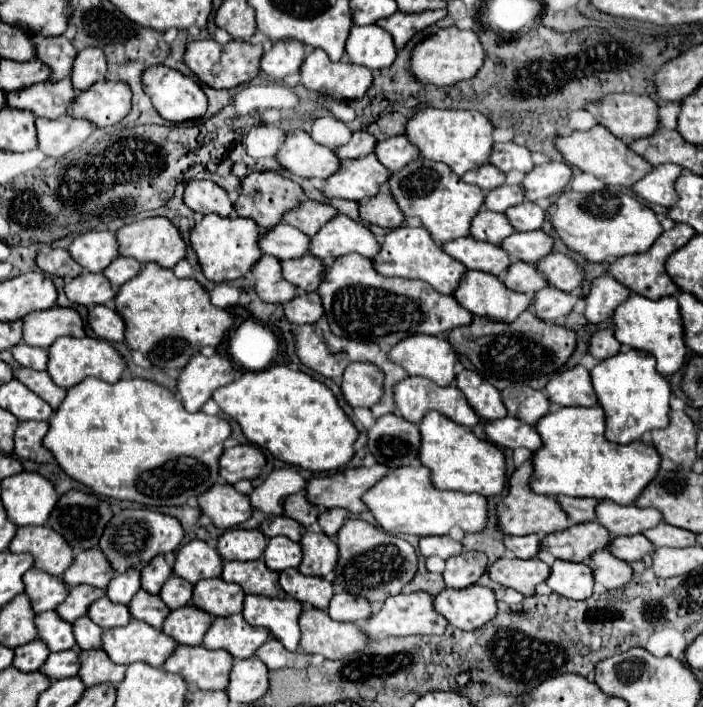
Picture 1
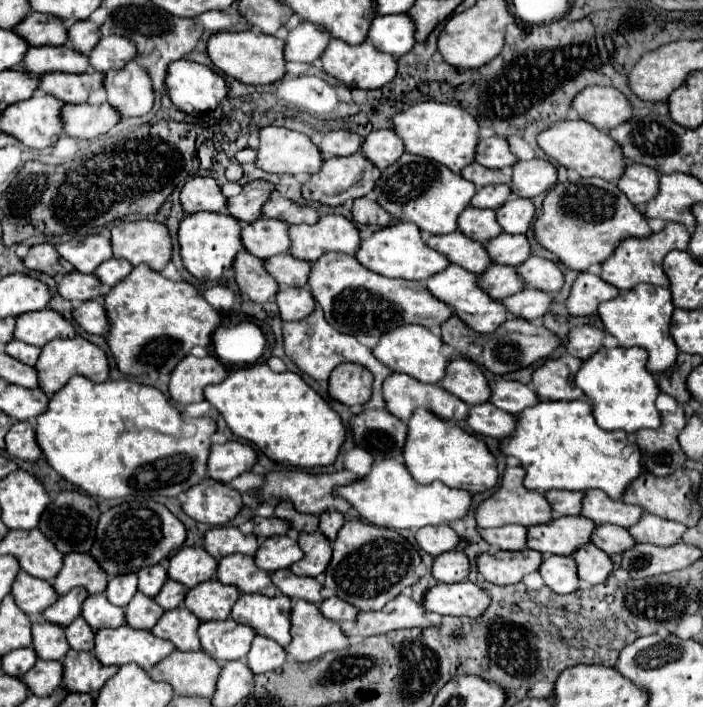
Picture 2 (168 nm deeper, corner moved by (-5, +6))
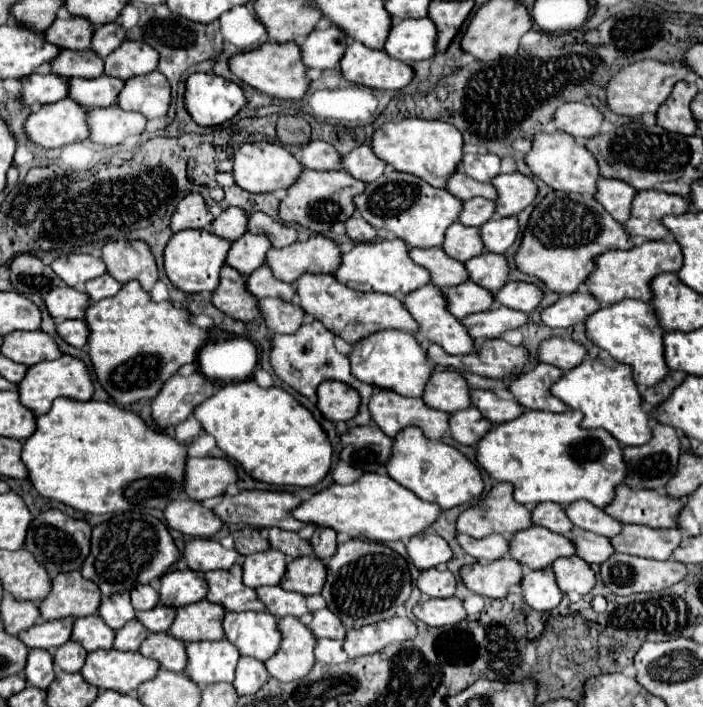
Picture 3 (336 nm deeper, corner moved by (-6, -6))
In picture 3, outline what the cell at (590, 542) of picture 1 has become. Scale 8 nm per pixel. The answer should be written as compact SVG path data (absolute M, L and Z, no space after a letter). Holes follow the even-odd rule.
M533 526L513 534L509 554L523 566L539 570L551 566L557 558L573 556L575 544L563 534L555 534L543 526Z

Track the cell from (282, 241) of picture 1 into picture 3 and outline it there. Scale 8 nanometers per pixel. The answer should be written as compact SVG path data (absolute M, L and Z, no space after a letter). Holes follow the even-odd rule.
M247 232L231 244L231 250L227 254L227 264L231 264L243 276L249 276L251 272L255 272L265 264L269 250L271 250L271 240L267 240L267 236Z

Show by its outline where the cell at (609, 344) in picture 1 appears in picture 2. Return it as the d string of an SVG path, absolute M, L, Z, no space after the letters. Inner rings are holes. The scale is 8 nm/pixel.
M576 326L568 332L566 350L568 350L568 354L572 354L576 358L586 360L596 350L600 350L602 338L604 338L604 332L594 328L594 326Z

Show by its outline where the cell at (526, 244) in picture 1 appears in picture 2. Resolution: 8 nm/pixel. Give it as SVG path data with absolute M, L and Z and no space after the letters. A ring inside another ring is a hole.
M504 232L484 244L490 262L502 266L518 266L530 256L530 244L526 236L506 236Z

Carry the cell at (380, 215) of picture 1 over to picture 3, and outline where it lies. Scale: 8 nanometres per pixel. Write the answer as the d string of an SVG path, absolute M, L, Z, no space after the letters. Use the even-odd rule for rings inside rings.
M349 218L345 222L347 228L347 236L355 242L371 242L377 238L377 228L371 228L371 224L367 224L367 220L363 218Z

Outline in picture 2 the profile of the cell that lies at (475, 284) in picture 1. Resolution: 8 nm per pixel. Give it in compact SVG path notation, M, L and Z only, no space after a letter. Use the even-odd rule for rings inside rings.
M450 264L446 270L434 274L432 278L428 278L426 282L426 288L428 292L448 304L452 308L452 312L474 332L478 334L492 334L508 316L506 312L502 312L502 304L498 300L492 300L488 298L480 288L478 288L478 276L470 276L470 272L462 272L462 268Z

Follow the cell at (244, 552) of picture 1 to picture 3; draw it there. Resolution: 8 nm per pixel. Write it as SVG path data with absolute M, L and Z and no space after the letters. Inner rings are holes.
M193 538L185 544L185 560L189 568L199 572L207 570L227 570L231 564L239 562L239 552L223 548L217 540L211 538Z

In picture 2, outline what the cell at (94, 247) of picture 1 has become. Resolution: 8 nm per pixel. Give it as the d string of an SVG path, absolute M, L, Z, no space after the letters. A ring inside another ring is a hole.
M100 234L86 236L84 240L70 240L58 244L56 250L64 260L68 260L74 266L74 270L82 274L92 274L104 260L112 258L110 240Z

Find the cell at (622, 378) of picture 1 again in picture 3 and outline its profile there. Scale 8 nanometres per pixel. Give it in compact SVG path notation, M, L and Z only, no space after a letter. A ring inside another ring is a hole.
M613 358L583 360L577 368L565 372L561 380L551 386L551 392L569 408L583 412L583 428L603 428L623 446L641 446L651 440L649 416L643 410L643 400L633 380L633 372Z

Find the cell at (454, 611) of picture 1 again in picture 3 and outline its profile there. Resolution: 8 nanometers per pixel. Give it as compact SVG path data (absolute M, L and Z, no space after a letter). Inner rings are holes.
M429 598L413 608L413 614L427 626L457 624L467 618L463 602L459 598Z

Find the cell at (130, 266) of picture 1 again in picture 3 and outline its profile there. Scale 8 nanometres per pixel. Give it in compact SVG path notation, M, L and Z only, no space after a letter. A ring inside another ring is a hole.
M103 274L103 276L99 276L99 278L89 280L87 286L85 286L85 292L89 294L89 298L91 298L93 302L99 302L99 300L103 300L103 298L115 296L121 288L123 288L123 284L115 282L113 276Z

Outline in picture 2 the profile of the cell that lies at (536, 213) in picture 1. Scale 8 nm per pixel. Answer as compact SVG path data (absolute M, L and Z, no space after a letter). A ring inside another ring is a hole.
M508 198L502 208L496 210L496 220L506 234L524 234L534 218L534 206L526 198Z

